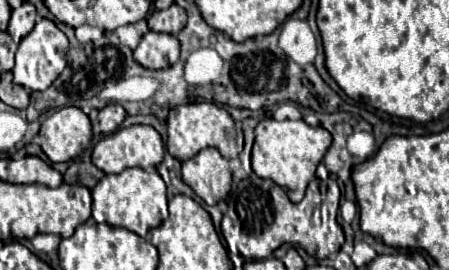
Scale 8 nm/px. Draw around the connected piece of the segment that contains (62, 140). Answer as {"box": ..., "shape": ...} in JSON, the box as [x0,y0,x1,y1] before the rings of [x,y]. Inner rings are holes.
{"box":[39,107,92,163],"shape":[[[64,107],[50,115],[39,130],[40,147],[52,163],[72,161],[92,141],[88,115],[78,107]]]}

